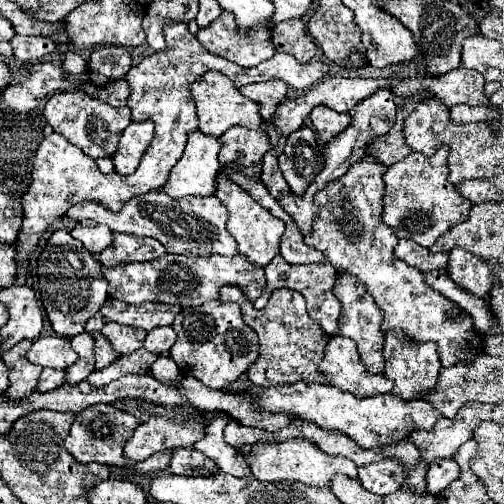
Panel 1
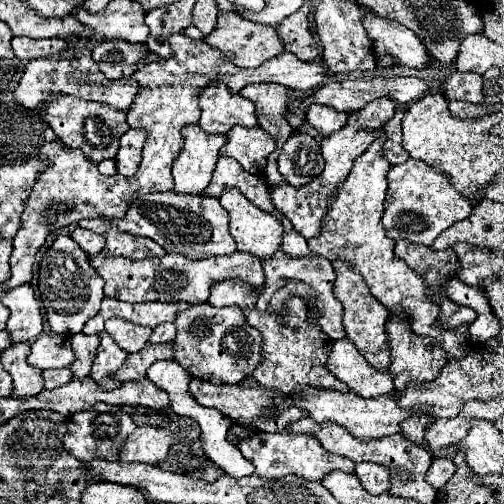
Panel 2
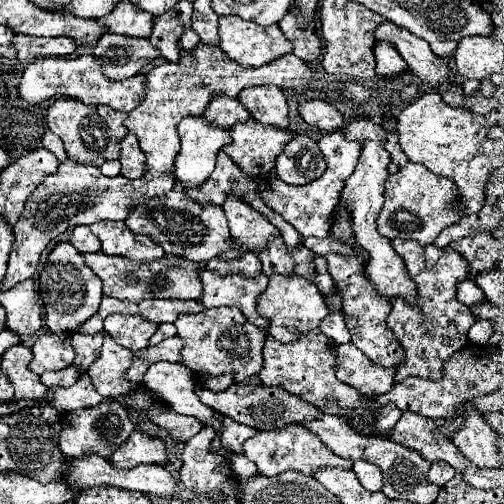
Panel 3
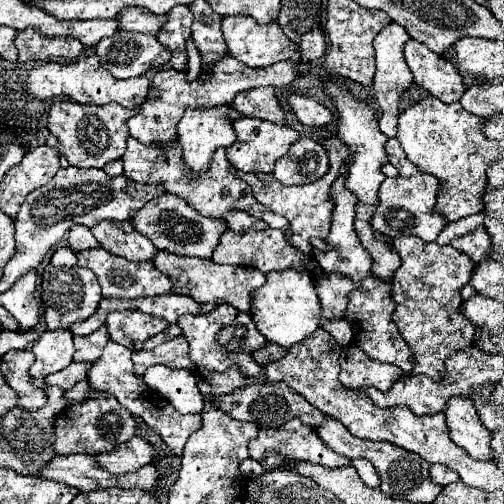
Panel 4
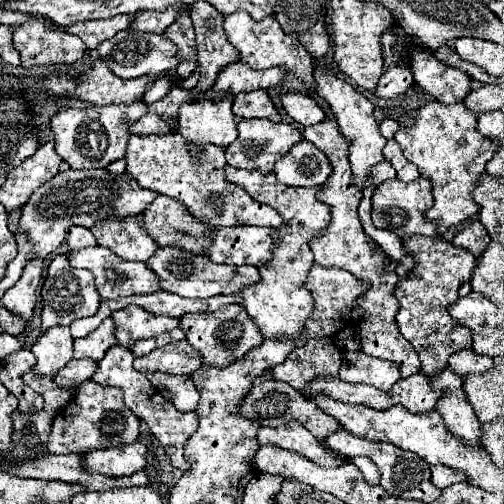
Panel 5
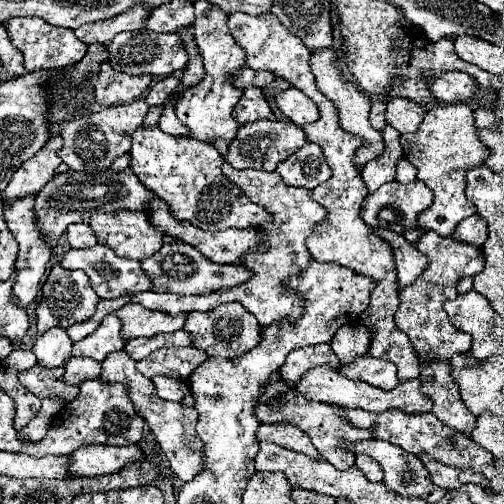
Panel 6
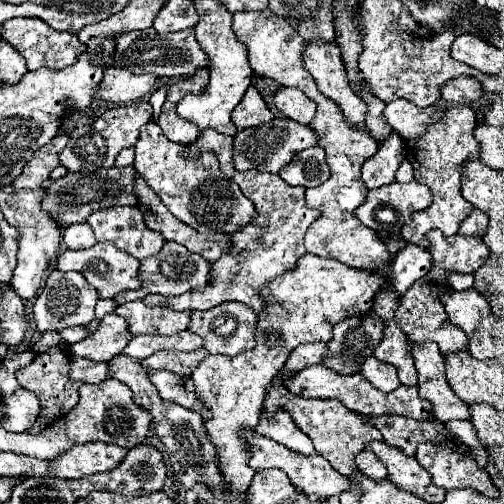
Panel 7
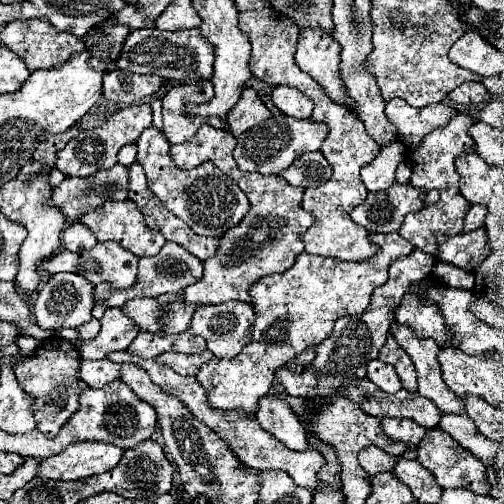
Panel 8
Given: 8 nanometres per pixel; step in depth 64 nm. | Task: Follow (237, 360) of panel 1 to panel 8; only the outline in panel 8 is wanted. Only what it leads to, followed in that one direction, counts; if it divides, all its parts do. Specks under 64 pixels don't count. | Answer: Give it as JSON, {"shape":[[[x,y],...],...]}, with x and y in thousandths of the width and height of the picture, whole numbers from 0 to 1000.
{"shape":[[[452,595],[433,607],[393,607],[377,643],[373,659],[393,663],[413,679],[413,694],[425,698],[433,710],[464,710],[476,702],[476,694],[500,675],[500,643],[504,643],[504,611],[492,599],[476,595]]]}

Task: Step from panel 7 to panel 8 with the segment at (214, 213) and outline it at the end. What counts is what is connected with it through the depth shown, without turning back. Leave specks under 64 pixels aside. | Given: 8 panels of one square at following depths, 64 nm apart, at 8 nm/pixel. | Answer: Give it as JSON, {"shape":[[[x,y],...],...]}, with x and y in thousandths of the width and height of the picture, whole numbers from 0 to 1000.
{"shape":[[[294,254],[274,274],[270,321],[286,329],[298,377],[321,397],[321,405],[365,437],[397,468],[444,468],[452,452],[464,452],[492,421],[496,401],[472,365],[440,345],[421,321],[409,321],[385,337],[357,337],[341,325],[337,282],[313,254]]]}

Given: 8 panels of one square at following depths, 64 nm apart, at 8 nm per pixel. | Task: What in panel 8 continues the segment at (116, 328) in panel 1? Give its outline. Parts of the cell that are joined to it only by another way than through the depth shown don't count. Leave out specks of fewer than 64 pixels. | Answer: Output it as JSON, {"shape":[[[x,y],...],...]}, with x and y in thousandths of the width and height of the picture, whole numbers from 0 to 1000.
{"shape":[[[321,583],[313,591],[262,591],[242,607],[254,631],[270,635],[270,647],[317,667],[369,659],[373,639],[393,607],[369,603],[361,583]]]}

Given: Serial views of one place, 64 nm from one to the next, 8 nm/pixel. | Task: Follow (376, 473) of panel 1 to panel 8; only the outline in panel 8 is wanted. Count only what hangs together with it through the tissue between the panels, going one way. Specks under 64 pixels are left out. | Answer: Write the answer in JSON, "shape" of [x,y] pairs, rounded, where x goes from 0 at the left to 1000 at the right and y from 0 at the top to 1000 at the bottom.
{"shape":[[[730,885],[714,897],[710,905],[710,917],[714,925],[734,940],[742,944],[746,937],[762,937],[762,933],[778,933],[782,921],[786,921],[790,905],[774,905],[774,901],[762,901],[754,889],[746,885]]]}

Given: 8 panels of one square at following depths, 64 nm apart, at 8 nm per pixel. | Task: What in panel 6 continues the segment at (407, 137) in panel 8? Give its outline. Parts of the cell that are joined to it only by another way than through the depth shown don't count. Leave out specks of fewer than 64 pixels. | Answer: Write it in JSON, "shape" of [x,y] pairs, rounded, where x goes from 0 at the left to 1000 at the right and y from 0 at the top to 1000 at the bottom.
{"shape":[[[782,194],[770,202],[766,214],[766,242],[782,250],[794,266],[817,266],[829,258],[845,214],[821,206],[806,194]]]}

